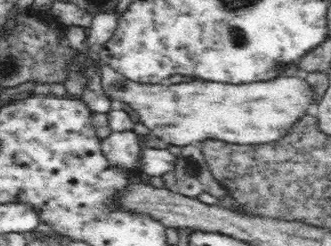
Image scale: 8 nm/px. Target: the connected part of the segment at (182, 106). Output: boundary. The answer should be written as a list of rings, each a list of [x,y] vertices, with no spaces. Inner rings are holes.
[[[108,65],[102,67],[102,86],[105,94],[113,102],[114,106],[120,107],[126,103],[132,111],[138,113],[139,122],[150,129],[150,133],[157,138],[166,141],[170,146],[184,147],[186,145],[199,145],[196,141],[206,139],[220,139],[226,143],[236,145],[268,144],[270,141],[282,139],[288,135],[290,127],[306,115],[308,107],[314,101],[314,91],[308,85],[308,81],[280,75],[270,81],[256,81],[254,85],[214,85],[212,81],[188,81],[188,83],[176,83],[172,85],[145,85],[124,78],[122,74],[112,70]]]

